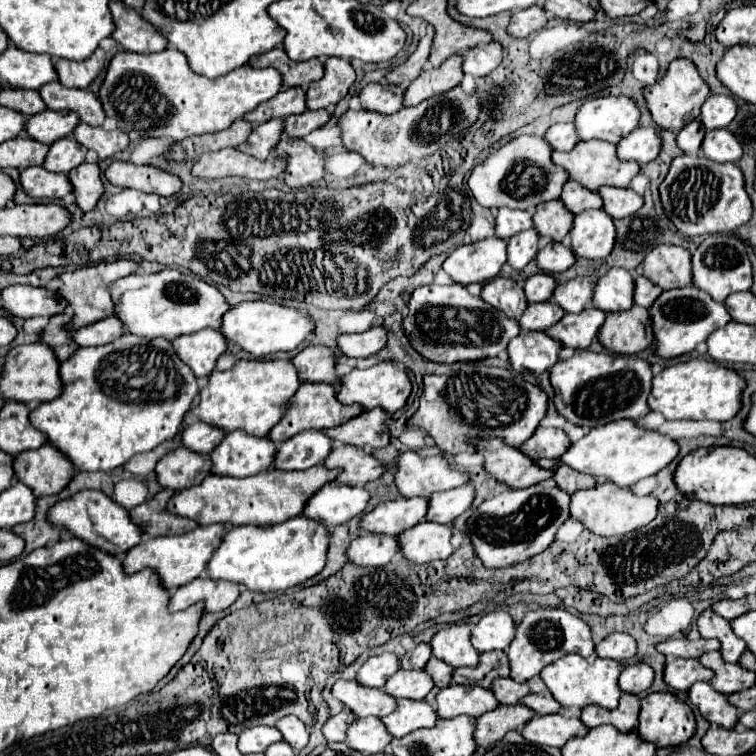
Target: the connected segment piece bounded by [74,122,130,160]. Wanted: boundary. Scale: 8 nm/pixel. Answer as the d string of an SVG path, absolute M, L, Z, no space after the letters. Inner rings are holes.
M78 124L74 128L74 138L86 146L88 150L94 150L98 154L100 160L114 156L116 152L122 152L128 148L130 140L128 134L124 134L122 130L104 130L104 128L94 128L88 124Z

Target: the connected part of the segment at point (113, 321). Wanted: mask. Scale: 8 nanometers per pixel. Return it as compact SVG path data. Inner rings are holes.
M110 316L106 320L100 320L98 324L80 328L74 332L74 342L78 346L100 346L114 342L124 334L124 322L116 316Z

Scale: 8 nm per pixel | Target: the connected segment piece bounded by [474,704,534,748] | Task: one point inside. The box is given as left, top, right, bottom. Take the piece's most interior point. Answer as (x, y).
(493, 726)

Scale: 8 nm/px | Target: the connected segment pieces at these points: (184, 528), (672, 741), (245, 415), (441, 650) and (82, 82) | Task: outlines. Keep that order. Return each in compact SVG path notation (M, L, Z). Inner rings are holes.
M162 490L152 500L132 508L130 510L132 520L136 524L140 524L144 528L144 532L152 538L170 536L170 534L184 534L184 532L190 532L190 530L198 528L200 524L196 520L176 516L176 514L170 514L166 510L166 504L174 494L176 494L174 490Z
M670 692L648 694L642 700L638 716L638 736L656 748L686 744L696 730L696 720L690 706Z
M238 360L226 372L212 372L208 386L200 390L198 406L190 414L226 432L242 428L252 436L266 436L282 420L290 396L296 394L300 384L292 360Z
M466 622L440 628L430 640L430 648L432 648L432 656L450 664L452 668L474 666L478 664L478 656L480 656L470 644L470 624Z
M98 48L90 58L82 62L74 60L54 60L54 70L58 74L58 82L66 88L88 88L88 84L102 72L104 68L104 50Z

